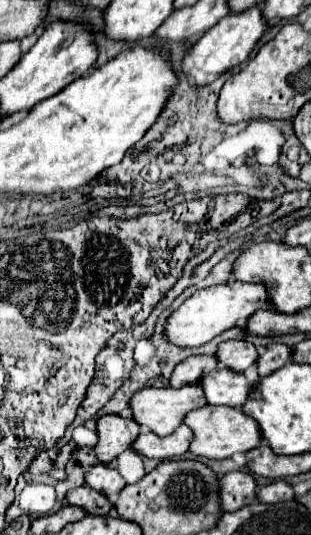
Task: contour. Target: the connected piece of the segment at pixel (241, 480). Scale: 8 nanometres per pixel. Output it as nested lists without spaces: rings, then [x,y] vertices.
[[[244,471],[226,473],[220,479],[220,485],[222,485],[220,497],[224,503],[224,511],[236,511],[258,499],[258,483],[250,473]]]

